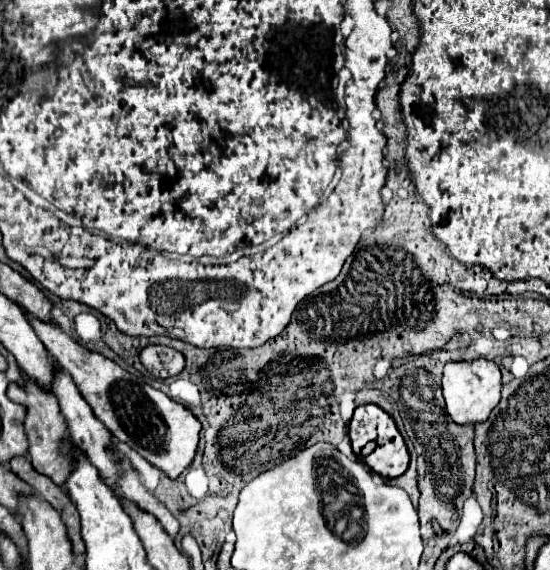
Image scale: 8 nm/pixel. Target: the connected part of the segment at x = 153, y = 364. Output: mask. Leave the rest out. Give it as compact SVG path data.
M147 345L141 349L139 359L143 363L143 367L157 379L167 379L167 377L175 377L183 371L185 367L185 357L165 345Z

